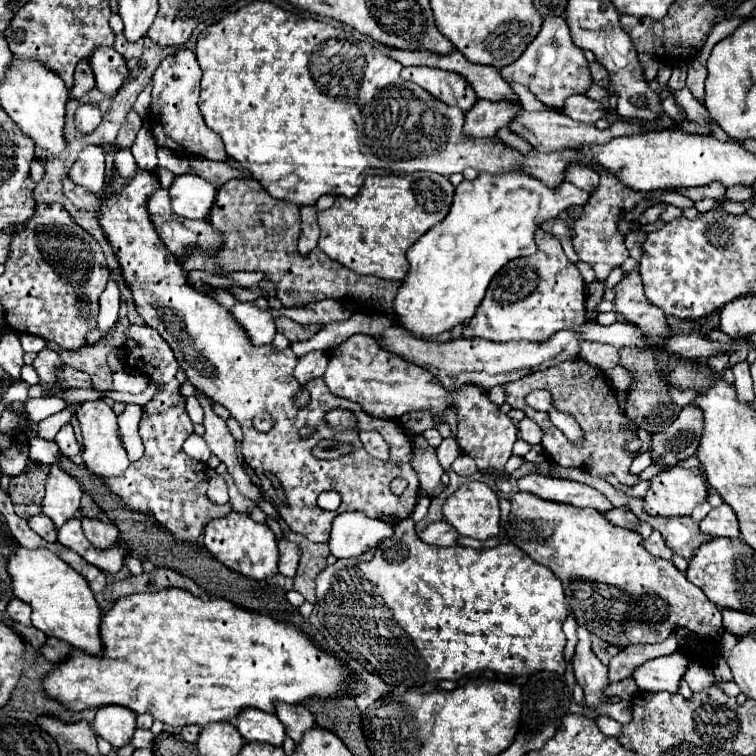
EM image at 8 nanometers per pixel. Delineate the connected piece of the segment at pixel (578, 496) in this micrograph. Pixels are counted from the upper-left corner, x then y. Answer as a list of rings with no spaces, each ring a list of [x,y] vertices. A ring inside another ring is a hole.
[[[527,473],[521,479],[517,479],[517,485],[521,491],[529,491],[541,499],[547,499],[547,501],[569,503],[575,507],[593,507],[601,513],[613,509],[611,501],[603,493],[599,493],[597,489],[593,489],[589,485],[577,483],[577,481],[551,479],[551,477]]]

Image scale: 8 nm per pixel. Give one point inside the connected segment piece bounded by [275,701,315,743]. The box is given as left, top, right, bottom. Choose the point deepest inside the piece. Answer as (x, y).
(296, 719)

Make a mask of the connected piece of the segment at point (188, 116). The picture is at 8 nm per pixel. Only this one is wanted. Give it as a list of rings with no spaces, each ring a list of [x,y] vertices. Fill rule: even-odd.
[[[179,49],[159,65],[159,69],[153,75],[153,99],[149,105],[149,123],[153,141],[157,147],[175,151],[179,155],[203,157],[211,161],[227,161],[221,137],[205,125],[203,115],[197,107],[199,81],[201,81],[201,67],[197,63],[197,57],[189,49]]]

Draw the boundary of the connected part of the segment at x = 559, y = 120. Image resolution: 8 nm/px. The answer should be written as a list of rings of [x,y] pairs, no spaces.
[[[521,111],[519,115],[515,115],[509,123],[509,129],[523,137],[525,141],[529,141],[533,147],[537,147],[539,151],[543,153],[549,153],[549,151],[561,151],[561,149],[571,149],[573,145],[587,145],[587,143],[607,143],[611,141],[613,137],[621,137],[621,135],[633,135],[633,133],[643,133],[645,129],[641,129],[639,125],[635,123],[629,123],[629,121],[619,121],[615,125],[611,125],[609,129],[597,129],[595,125],[589,125],[589,123],[579,123],[579,121],[573,121],[569,117],[563,117],[563,113],[555,113],[555,111],[535,111],[535,113],[529,113],[529,111]]]

